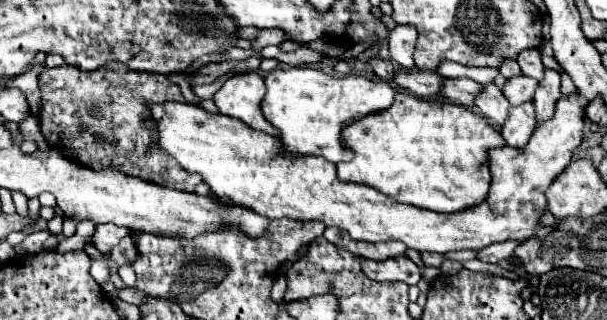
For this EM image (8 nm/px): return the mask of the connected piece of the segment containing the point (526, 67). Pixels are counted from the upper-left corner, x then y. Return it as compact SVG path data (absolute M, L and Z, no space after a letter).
M525 49L521 51L521 55L517 55L517 63L521 67L521 73L527 77L533 77L537 81L543 79L543 63L541 63L541 53L539 49Z

